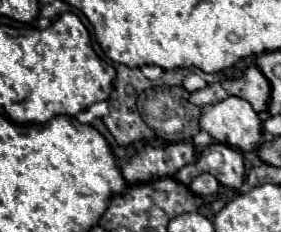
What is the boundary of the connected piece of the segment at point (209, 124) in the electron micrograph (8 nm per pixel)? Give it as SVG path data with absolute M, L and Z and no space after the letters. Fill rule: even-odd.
M232 95L220 103L212 103L200 115L200 127L204 131L208 131L216 141L242 151L262 145L264 135L260 133L260 123L262 121L252 105Z

